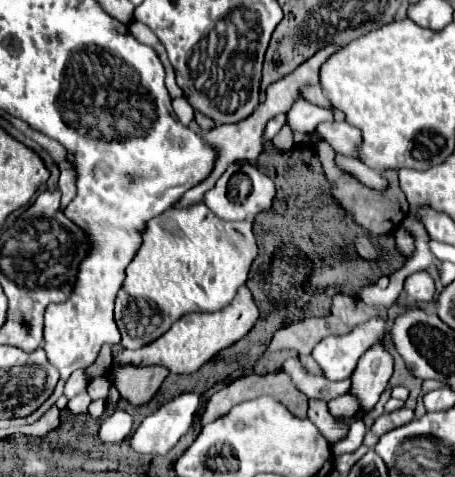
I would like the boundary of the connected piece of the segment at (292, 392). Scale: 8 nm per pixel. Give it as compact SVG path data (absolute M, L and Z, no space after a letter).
M273 372L273 374L249 374L249 376L243 376L243 378L237 378L235 382L231 382L229 386L225 386L223 390L215 392L211 396L211 400L207 402L205 406L205 412L201 414L201 424L209 424L213 420L217 420L219 416L227 414L233 406L241 404L241 402L247 402L247 400L253 400L253 398L259 398L259 396L275 396L291 414L299 416L299 418L307 418L307 400L305 400L305 394L293 384L291 376L285 374L285 372Z

